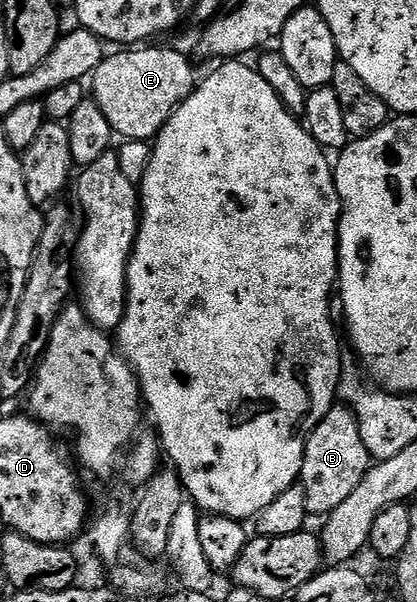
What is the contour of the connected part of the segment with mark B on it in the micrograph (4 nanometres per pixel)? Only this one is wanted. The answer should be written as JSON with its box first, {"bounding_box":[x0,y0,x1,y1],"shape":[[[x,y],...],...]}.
{"bounding_box":[299,407,371,514],"shape":[[[335,407],[315,427],[303,455],[299,484],[303,487],[309,513],[331,514],[363,482],[371,466],[363,435],[359,433],[355,415],[347,407]]]}

